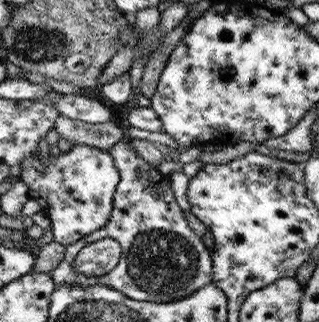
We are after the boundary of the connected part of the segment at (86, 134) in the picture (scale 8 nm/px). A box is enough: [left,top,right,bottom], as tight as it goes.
[55,116,127,151]

